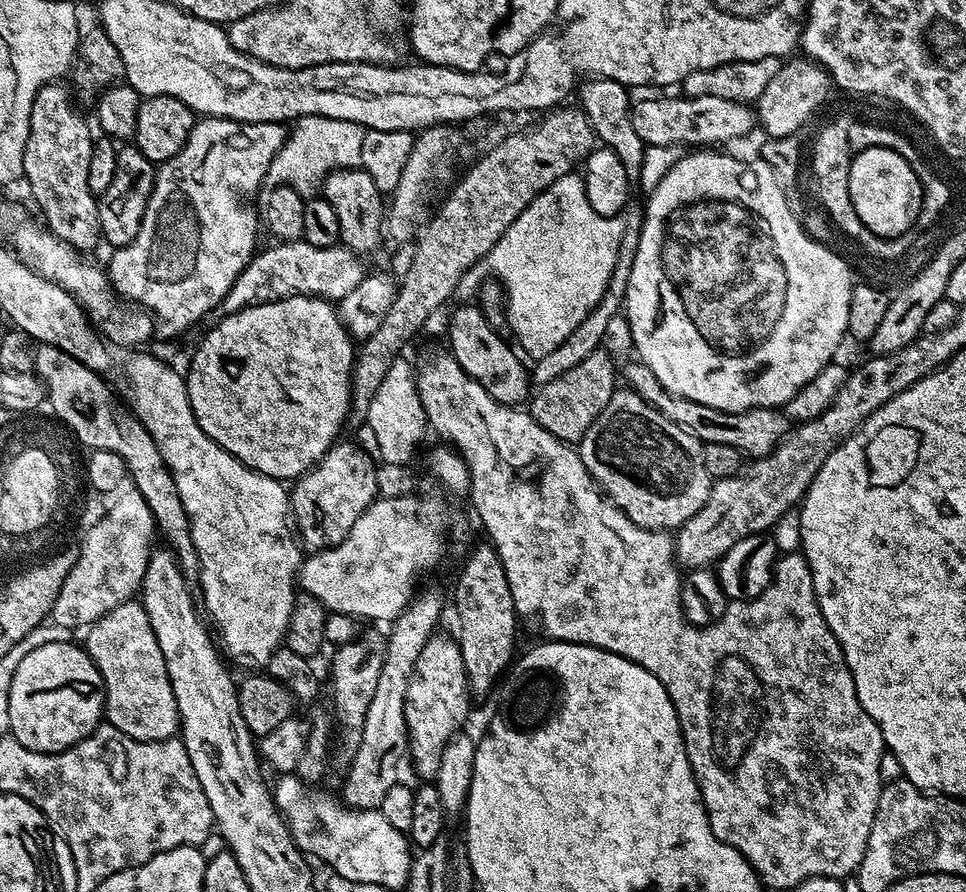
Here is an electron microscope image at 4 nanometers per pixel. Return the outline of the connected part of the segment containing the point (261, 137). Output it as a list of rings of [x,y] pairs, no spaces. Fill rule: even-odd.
[[[205,115],[203,118],[197,119],[196,125],[190,130],[190,138],[186,138],[186,144],[182,146],[182,150],[178,154],[174,154],[174,158],[164,161],[155,169],[152,193],[144,201],[144,213],[142,214],[142,222],[138,226],[138,234],[129,244],[125,244],[123,248],[117,248],[111,253],[113,256],[109,258],[108,264],[106,263],[106,271],[108,273],[108,283],[118,297],[147,310],[159,321],[159,335],[161,332],[164,336],[176,336],[179,332],[186,331],[191,324],[198,323],[211,308],[212,311],[217,309],[222,298],[230,290],[230,286],[234,286],[238,274],[252,259],[258,248],[258,245],[256,245],[258,208],[253,197],[261,191],[268,175],[268,167],[271,166],[271,160],[274,159],[283,146],[285,137],[285,125],[280,122],[274,124],[247,124],[242,120],[228,120],[225,116]]]

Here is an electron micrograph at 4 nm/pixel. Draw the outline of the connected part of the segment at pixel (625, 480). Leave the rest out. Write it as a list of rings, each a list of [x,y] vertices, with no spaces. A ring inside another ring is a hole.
[[[627,386],[615,391],[602,412],[594,418],[579,440],[578,451],[600,491],[624,511],[626,518],[643,528],[679,528],[702,510],[714,483],[704,465],[702,441],[694,433],[678,426],[678,422],[663,416],[653,404],[648,404]]]

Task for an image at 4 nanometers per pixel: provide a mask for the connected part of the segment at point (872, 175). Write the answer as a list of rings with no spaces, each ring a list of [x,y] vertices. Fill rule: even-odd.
[[[868,148],[857,151],[849,167],[849,196],[858,218],[875,236],[894,239],[915,226],[924,192],[919,176],[908,164],[888,148]]]

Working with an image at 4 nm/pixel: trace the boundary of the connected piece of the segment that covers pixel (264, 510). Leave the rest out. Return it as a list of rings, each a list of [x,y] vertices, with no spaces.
[[[132,350],[127,353],[128,357],[121,362],[120,368],[124,371],[124,377],[121,378],[120,384],[124,387],[124,396],[127,407],[133,416],[137,416],[142,422],[142,426],[146,426],[146,430],[150,434],[150,438],[154,438],[154,442],[158,446],[158,450],[162,454],[162,458],[166,462],[166,466],[170,470],[170,474],[174,478],[174,486],[178,486],[178,498],[182,498],[182,506],[188,515],[190,522],[190,534],[194,542],[194,550],[196,557],[200,563],[200,578],[198,587],[204,591],[204,604],[202,600],[202,608],[206,613],[207,619],[214,625],[215,631],[218,633],[219,643],[224,643],[223,651],[229,657],[233,656],[240,664],[249,664],[249,669],[256,670],[259,666],[267,665],[270,657],[276,652],[276,649],[284,644],[284,635],[288,633],[288,622],[290,620],[290,610],[294,606],[298,584],[298,573],[302,563],[302,545],[294,535],[293,525],[290,523],[290,492],[281,481],[270,478],[261,472],[255,472],[254,469],[246,467],[238,458],[234,458],[226,450],[222,450],[222,446],[218,446],[218,442],[214,442],[202,430],[202,426],[198,426],[198,418],[194,418],[194,410],[190,406],[190,394],[188,393],[188,381],[183,375],[180,376],[167,364],[164,360],[159,360],[156,356],[144,352],[148,350]]]

